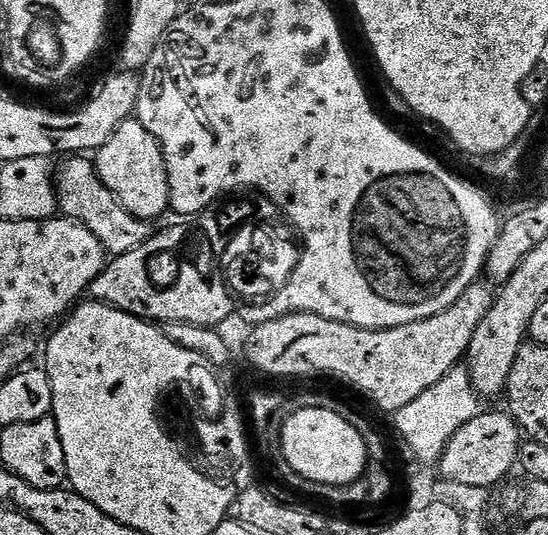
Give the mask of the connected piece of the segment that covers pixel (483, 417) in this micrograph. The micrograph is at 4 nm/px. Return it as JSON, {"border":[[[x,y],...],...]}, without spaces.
{"border":[[[481,411],[473,419],[469,419],[469,423],[465,423],[465,427],[461,427],[457,435],[453,435],[453,439],[449,439],[445,451],[439,457],[437,468],[443,472],[440,474],[444,481],[490,490],[491,485],[506,479],[511,468],[516,468],[520,442],[521,430],[510,413]]]}

